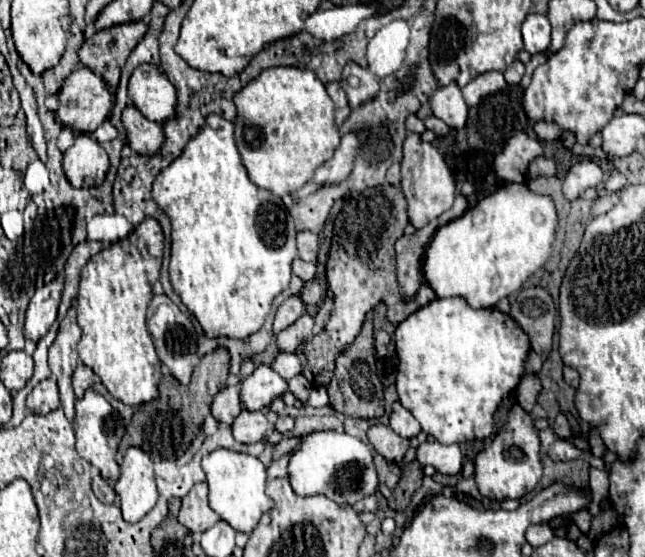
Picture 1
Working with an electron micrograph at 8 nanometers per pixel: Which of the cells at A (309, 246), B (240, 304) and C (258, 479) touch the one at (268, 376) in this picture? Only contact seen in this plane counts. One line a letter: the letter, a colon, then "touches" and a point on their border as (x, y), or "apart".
A: apart
B: apart
C: apart

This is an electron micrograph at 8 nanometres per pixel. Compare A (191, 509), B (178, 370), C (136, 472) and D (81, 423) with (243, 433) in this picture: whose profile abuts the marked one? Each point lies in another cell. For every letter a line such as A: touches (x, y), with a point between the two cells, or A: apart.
A: apart
B: apart
C: apart
D: apart

